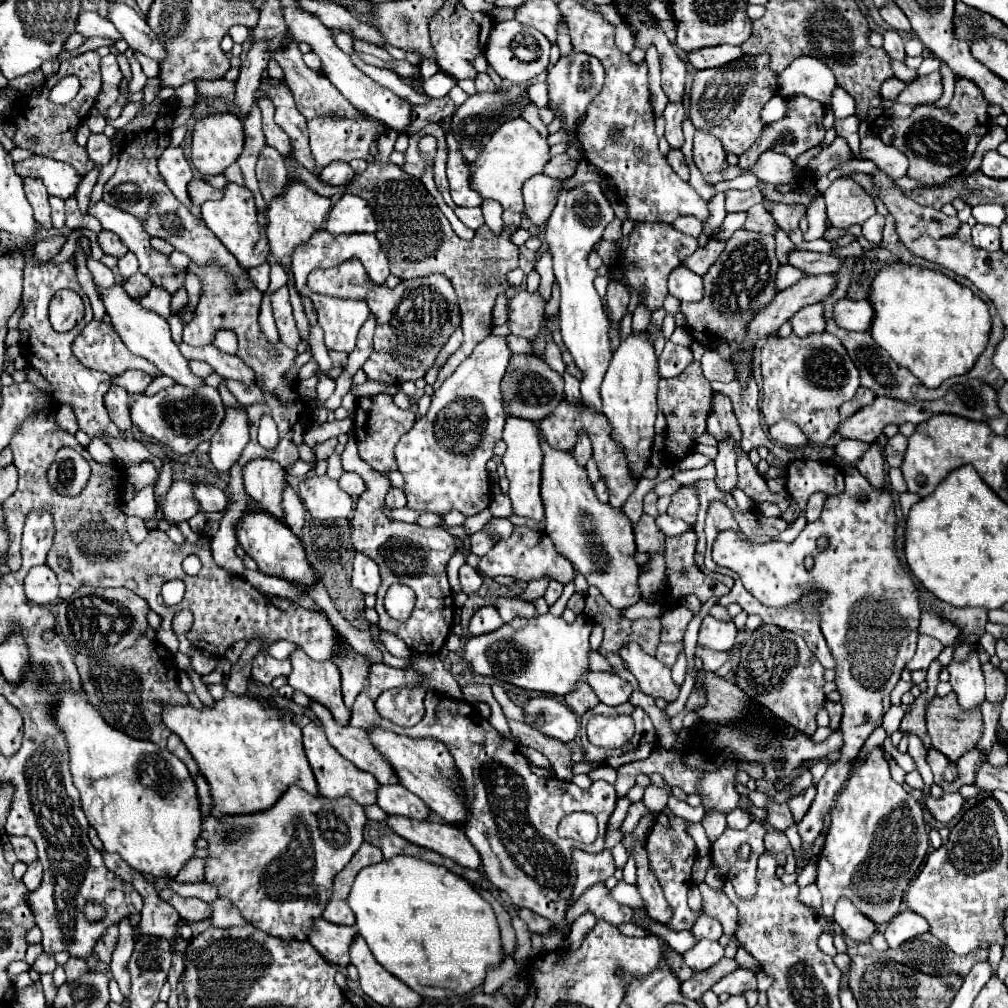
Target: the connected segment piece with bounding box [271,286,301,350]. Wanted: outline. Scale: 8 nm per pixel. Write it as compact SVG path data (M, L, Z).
M281 286L277 292L271 294L271 306L273 306L273 316L275 316L275 324L277 324L281 342L295 350L299 346L301 338L299 338L299 332L297 332L297 326L295 326L287 286Z

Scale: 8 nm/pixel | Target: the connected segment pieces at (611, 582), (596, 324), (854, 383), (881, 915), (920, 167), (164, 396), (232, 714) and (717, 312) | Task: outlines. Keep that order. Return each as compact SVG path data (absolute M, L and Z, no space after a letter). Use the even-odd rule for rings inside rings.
M541 440L541 450L545 454L541 466L545 532L551 536L559 552L573 562L575 570L601 590L611 606L633 606L641 598L641 592L637 586L639 564L633 560L635 538L629 518L619 508L613 508L609 502L601 502L595 496L587 468L575 460L573 452L555 450L545 440Z
M557 178L559 190L557 190L557 202L555 208L545 222L545 240L549 244L549 252L553 254L553 270L555 278L561 286L561 336L569 352L573 354L575 364L583 372L581 378L581 396L583 406L591 408L595 412L601 412L601 380L611 360L609 350L609 320L605 316L605 308L601 304L601 298L597 290L593 288L595 270L587 266L587 256L591 254L593 246L601 240L605 226L615 218L611 202L605 198L601 186L597 182L583 182L575 188L567 188L565 184L571 178Z
M829 332L799 338L769 336L761 348L763 398L761 412L767 426L781 420L795 422L811 444L825 444L839 426L839 406L859 388L859 372L843 344Z
M875 748L849 776L831 808L831 826L817 862L823 914L833 916L835 902L845 896L879 928L885 926L897 916L903 888L917 874L927 850L929 836L921 804L891 778L881 748Z
M957 78L953 102L947 108L937 108L933 104L915 106L911 116L899 120L879 118L875 122L875 132L883 144L891 144L905 152L909 158L907 176L923 184L941 184L949 176L963 172L973 158L979 140L989 132L987 100L971 80Z
M179 384L159 390L155 396L139 394L129 408L131 422L149 438L165 444L175 452L175 456L191 454L203 440L211 440L215 430L223 420L223 402L213 386L203 388L183 388Z
M229 690L213 706L201 710L189 704L163 704L161 708L163 724L183 740L211 788L213 816L269 808L291 784L317 796L317 784L301 742L301 728L295 724L291 710L279 708L271 700L263 702L249 694L237 696Z
M737 230L729 240L725 250L719 254L715 264L703 276L705 296L699 302L681 302L681 314L687 320L687 332L695 342L705 348L719 352L721 358L731 362L735 368L741 362L743 340L747 336L747 326L767 304L777 296L775 274L779 260L775 254L775 238L759 232Z

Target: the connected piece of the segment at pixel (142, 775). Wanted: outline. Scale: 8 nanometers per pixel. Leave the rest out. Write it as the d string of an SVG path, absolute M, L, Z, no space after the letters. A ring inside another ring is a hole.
M63 686L57 702L53 704L53 710L55 726L65 736L65 744L69 750L69 768L73 784L81 794L81 808L89 824L97 830L103 848L107 852L119 852L121 858L139 872L147 872L157 878L165 874L177 876L181 866L195 852L193 842L199 836L201 824L197 790L191 782L187 766L167 748L159 748L145 740L135 740L121 730L109 726L101 712L89 702L85 690L73 690ZM161 786L169 786L169 792L163 794Z

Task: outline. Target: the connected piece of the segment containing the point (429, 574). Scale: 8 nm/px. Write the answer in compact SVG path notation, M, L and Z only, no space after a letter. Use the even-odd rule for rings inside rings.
M349 436L345 444L345 450L341 454L341 464L343 470L357 472L367 486L367 490L359 496L355 506L355 516L351 520L351 540L355 550L367 554L379 566L381 572L381 588L377 592L377 604L375 604L375 610L379 614L379 628L399 636L407 644L407 648L415 654L439 654L447 636L451 634L453 614L455 614L453 592L447 582L447 562L457 550L453 536L443 528L427 530L421 528L419 524L391 522L381 508L385 502L385 494L391 488L391 482L383 474L371 470L363 460L359 460L353 436ZM395 582L415 590L415 608L407 620L391 618L383 606L385 592Z

